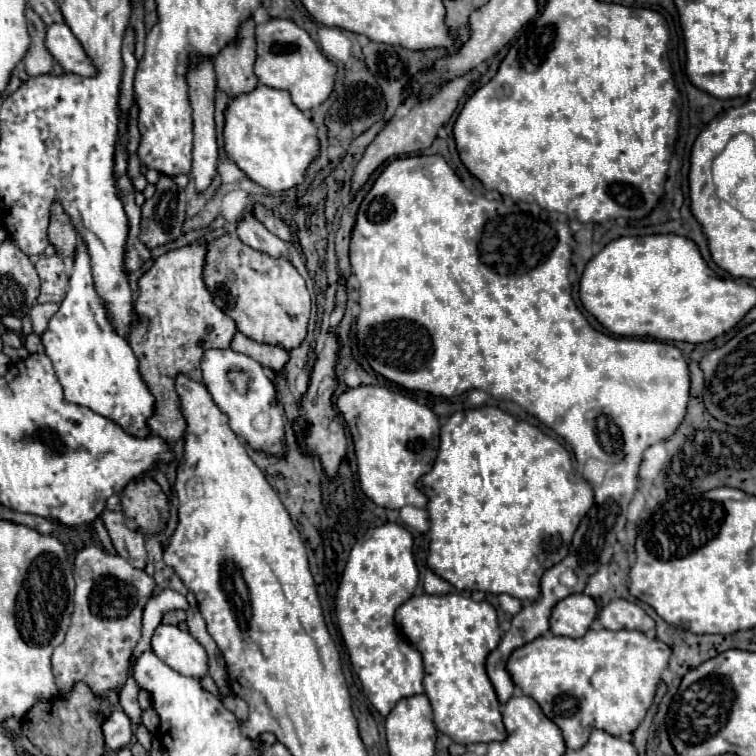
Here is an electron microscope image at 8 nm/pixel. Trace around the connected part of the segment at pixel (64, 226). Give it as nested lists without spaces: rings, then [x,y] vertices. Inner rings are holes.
[[[55,202],[53,204],[53,220],[51,220],[51,226],[49,226],[49,242],[55,246],[59,256],[73,258],[75,252],[77,252],[77,246],[79,246],[77,238],[79,236],[77,236],[75,228],[69,224],[69,218],[63,212],[61,204]]]

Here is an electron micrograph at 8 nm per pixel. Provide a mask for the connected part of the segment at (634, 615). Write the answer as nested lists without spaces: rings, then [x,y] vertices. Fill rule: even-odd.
[[[617,598],[611,600],[597,616],[599,624],[607,630],[639,630],[647,636],[655,634],[655,622],[637,604]]]

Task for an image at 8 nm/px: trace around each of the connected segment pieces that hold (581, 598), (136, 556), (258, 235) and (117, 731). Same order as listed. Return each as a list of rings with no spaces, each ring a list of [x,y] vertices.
[[[571,594],[553,608],[551,632],[557,636],[581,638],[597,616],[597,604],[587,594]]]
[[[103,510],[101,520],[109,532],[109,538],[117,550],[119,556],[129,560],[131,566],[137,566],[139,570],[145,570],[147,566],[147,550],[145,550],[145,538],[141,532],[133,532],[123,524],[121,512]]]
[[[247,218],[241,220],[237,224],[237,236],[241,242],[245,242],[247,246],[251,246],[253,250],[261,250],[263,254],[271,256],[271,258],[279,258],[279,256],[289,256],[289,248],[287,242],[279,240],[275,234],[271,234],[261,222],[257,222],[255,218]]]
[[[117,708],[103,724],[105,730],[105,744],[109,750],[119,750],[123,746],[129,744],[131,736],[133,736],[133,724],[129,720],[129,716]]]

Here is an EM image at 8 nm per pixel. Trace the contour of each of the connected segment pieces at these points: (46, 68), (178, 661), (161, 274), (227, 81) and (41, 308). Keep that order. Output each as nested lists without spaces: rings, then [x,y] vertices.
[[[27,6],[27,22],[29,22],[29,36],[31,36],[31,46],[25,56],[25,70],[29,76],[39,76],[39,74],[49,74],[55,66],[53,56],[45,48],[45,24],[43,20]]]
[[[159,624],[151,646],[167,666],[183,676],[203,678],[209,674],[209,658],[205,648],[189,632],[183,632],[177,626]]]
[[[205,242],[171,250],[159,256],[151,270],[139,278],[139,298],[135,302],[139,322],[131,328],[129,344],[133,350],[141,350],[141,378],[157,398],[149,428],[169,444],[177,442],[185,434],[181,400],[175,390],[177,374],[185,374],[187,378],[201,382],[199,362],[203,352],[209,348],[229,348],[229,342],[237,332],[233,318],[217,308],[209,290],[205,290],[205,254]]]
[[[249,18],[241,26],[237,40],[225,46],[213,60],[217,88],[225,92],[231,100],[235,96],[247,94],[249,90],[255,90],[259,84],[253,72],[255,58],[255,22]]]
[[[35,304],[33,306],[33,310],[31,310],[31,322],[33,322],[33,332],[35,334],[43,334],[45,332],[45,328],[47,328],[47,324],[49,324],[49,320],[51,320],[51,316],[55,314],[59,310],[59,306],[57,304]]]

